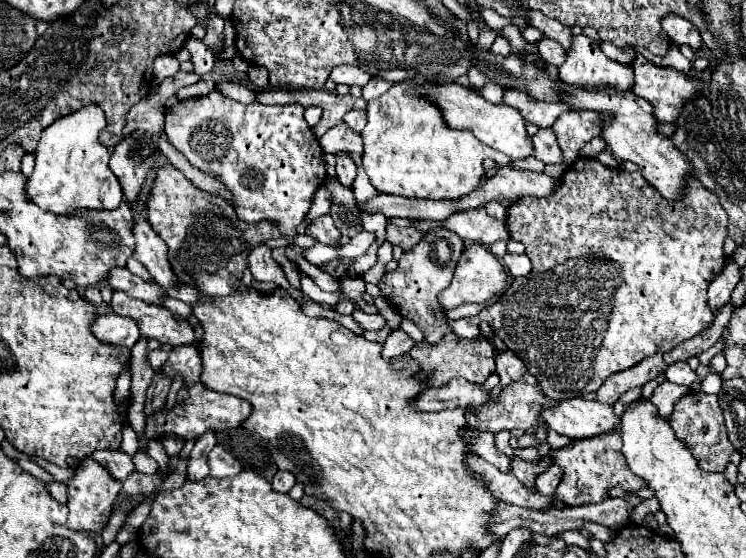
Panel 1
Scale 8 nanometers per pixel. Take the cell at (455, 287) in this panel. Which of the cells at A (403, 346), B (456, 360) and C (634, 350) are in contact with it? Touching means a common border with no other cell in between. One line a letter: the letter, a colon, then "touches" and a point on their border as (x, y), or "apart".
A: apart
B: apart
C: touches (496, 298)

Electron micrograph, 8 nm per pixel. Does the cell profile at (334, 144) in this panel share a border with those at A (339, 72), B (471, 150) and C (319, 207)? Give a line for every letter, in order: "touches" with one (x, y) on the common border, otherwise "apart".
A: apart
B: touches (362, 143)
C: apart

